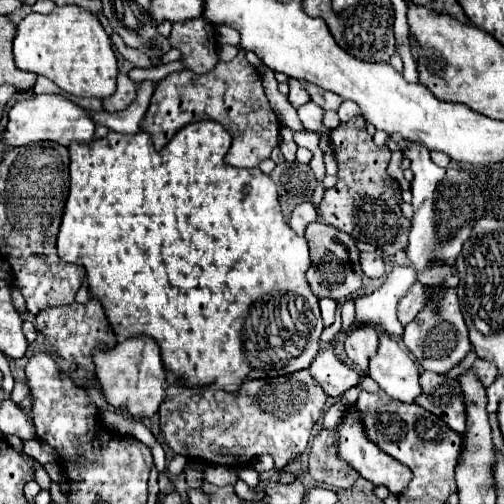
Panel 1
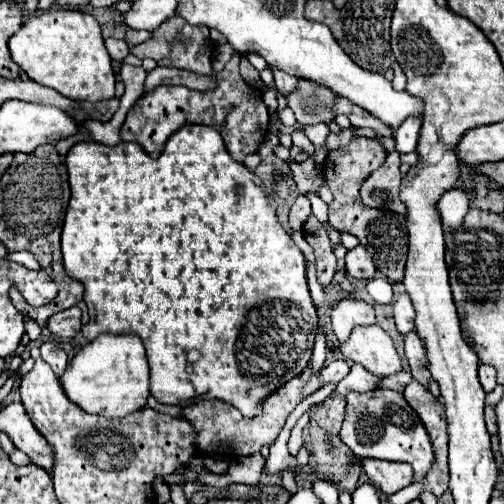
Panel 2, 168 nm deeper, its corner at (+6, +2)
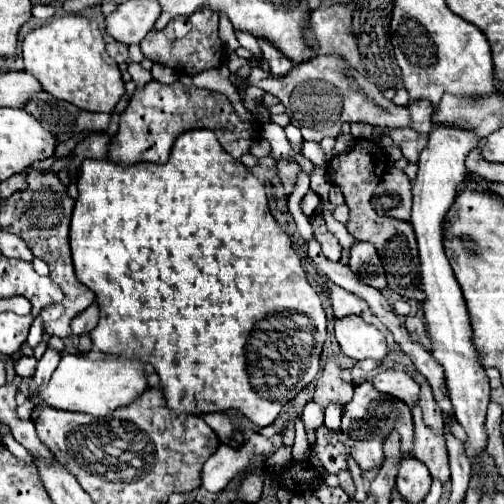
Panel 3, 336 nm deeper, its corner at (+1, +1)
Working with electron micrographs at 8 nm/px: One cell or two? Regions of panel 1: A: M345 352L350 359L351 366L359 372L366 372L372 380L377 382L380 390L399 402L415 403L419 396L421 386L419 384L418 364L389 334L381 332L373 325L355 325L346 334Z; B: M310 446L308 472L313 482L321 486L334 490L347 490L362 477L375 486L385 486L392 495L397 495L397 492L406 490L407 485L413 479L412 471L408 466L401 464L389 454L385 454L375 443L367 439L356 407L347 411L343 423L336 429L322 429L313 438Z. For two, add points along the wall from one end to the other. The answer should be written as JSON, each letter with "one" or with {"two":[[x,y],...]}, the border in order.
{"A":{"two":[[380,331],[377,334],[376,349],[369,358],[366,371]]},"B":{"two":[[336,428],[339,435],[337,442],[338,454],[360,476]]}}

